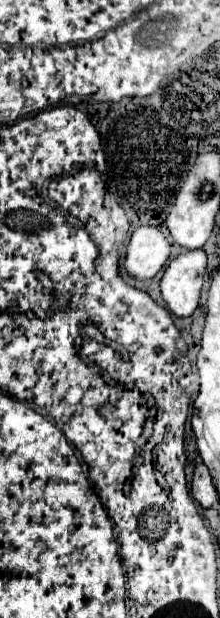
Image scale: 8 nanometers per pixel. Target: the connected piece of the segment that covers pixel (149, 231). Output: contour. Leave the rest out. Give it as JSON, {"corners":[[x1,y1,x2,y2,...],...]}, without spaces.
{"corners":[[142,225,132,233,126,249,126,271,136,279,154,277,170,257,170,243,158,227]]}

